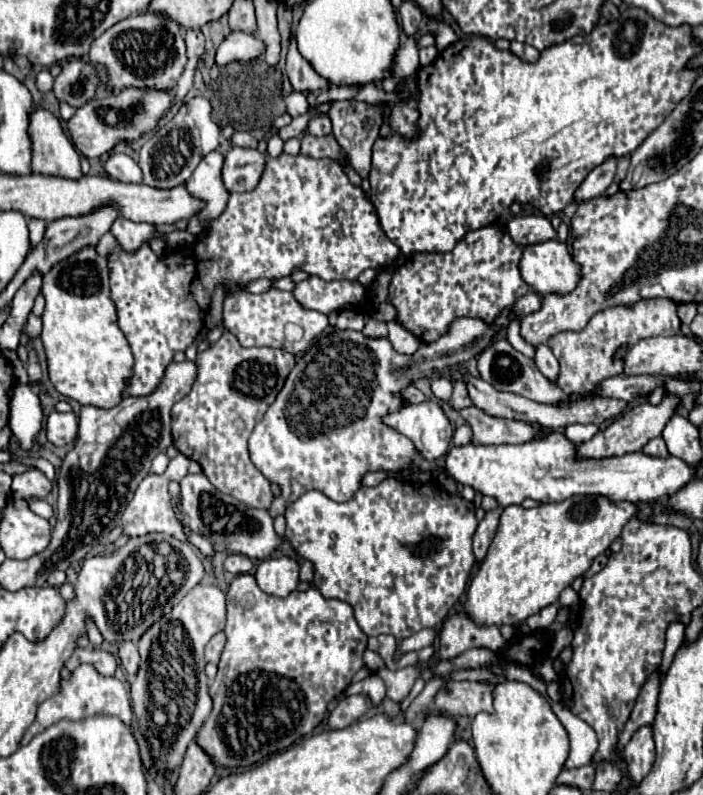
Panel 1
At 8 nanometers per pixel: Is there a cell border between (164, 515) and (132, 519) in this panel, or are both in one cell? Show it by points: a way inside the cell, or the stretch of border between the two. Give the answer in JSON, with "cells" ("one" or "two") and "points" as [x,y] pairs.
{"cells":"one","points":[[145,501]]}

